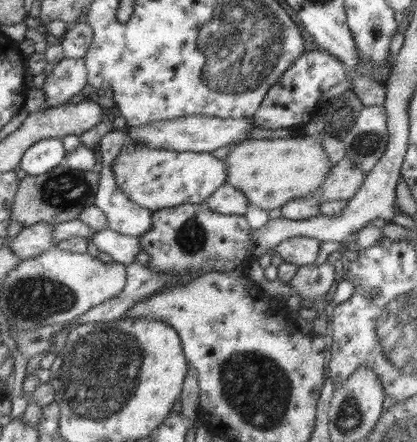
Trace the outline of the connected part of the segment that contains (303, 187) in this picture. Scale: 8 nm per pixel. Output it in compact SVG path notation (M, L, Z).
M323 134L292 138L248 138L232 147L230 154L225 158L227 174L225 182L240 190L249 200L249 204L258 206L262 210L280 208L293 198L308 196L320 188L332 168L328 155L322 148L322 139Z

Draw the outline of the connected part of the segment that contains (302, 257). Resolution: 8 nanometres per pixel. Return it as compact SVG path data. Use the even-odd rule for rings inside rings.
M296 236L277 244L276 253L280 255L283 262L295 264L297 267L314 264L321 243L307 236Z

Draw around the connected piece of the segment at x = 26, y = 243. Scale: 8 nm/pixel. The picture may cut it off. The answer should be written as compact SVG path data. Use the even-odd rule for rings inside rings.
M39 222L28 226L24 225L18 235L8 240L9 244L7 245L21 260L38 258L38 256L54 246L54 227L53 224L48 224L47 222Z

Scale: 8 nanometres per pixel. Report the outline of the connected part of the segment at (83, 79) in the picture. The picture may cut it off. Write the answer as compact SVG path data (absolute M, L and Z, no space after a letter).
M66 58L56 63L53 70L47 75L43 84L43 91L46 95L46 102L49 108L62 105L83 92L88 84L87 68L83 58Z

